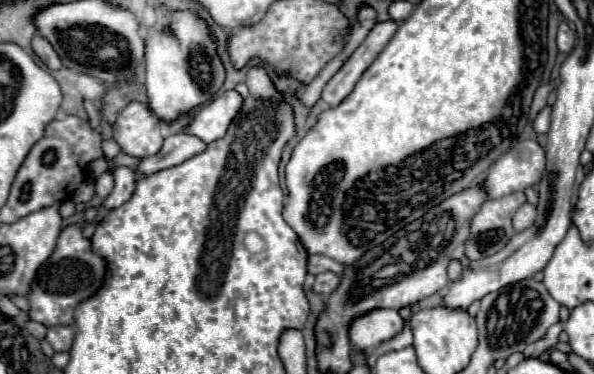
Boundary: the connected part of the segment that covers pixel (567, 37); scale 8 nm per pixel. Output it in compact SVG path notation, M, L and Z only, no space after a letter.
M560 23L558 27L558 37L556 37L556 43L558 43L558 49L562 53L570 53L572 47L574 47L574 41L576 41L576 33L568 27L568 23Z

